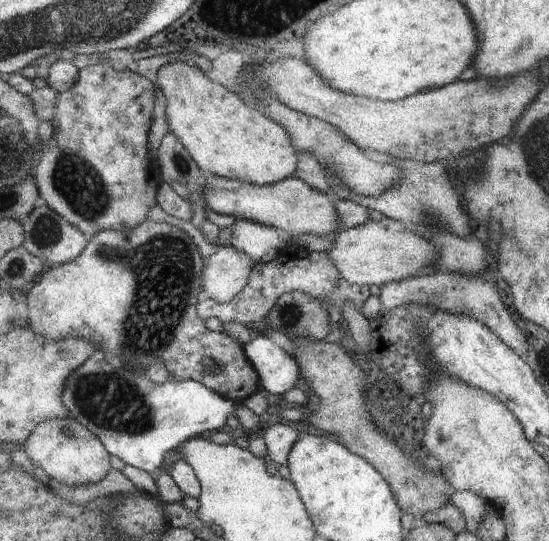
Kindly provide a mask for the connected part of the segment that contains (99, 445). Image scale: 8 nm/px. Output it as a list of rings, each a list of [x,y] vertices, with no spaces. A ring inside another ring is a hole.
[[[74,416],[49,420],[27,440],[26,451],[31,460],[55,480],[68,487],[95,485],[112,472],[112,453],[95,432]]]

